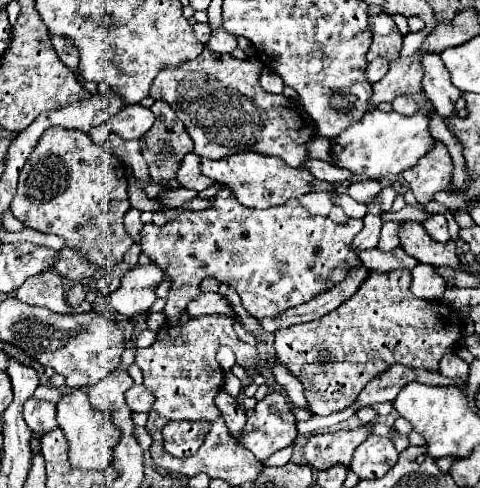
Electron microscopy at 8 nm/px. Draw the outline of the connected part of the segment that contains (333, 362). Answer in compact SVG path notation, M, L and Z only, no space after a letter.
M404 269L388 271L388 273L372 271L370 277L362 283L362 287L356 291L356 295L344 301L338 309L330 311L328 315L320 319L292 325L274 333L276 357L282 363L286 363L286 367L292 369L294 375L302 377L304 395L314 415L332 415L336 411L350 407L360 395L360 391L366 387L366 383L376 379L394 363L400 363L412 369L424 367L428 371L438 371L440 357L456 349L456 343L462 339L462 333L460 333L462 325L456 311L446 303L414 297L408 289L410 279L412 279L410 271L404 271Z

